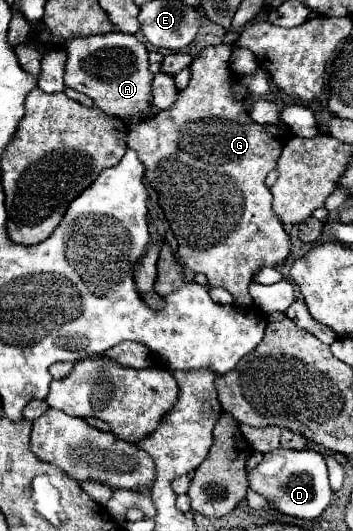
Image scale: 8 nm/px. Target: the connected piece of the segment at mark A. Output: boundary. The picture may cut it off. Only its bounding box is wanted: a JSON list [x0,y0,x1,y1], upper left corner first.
[65,32,151,118]

